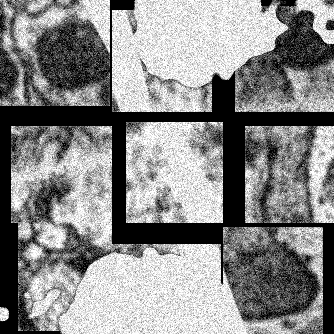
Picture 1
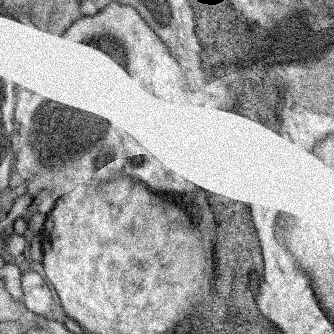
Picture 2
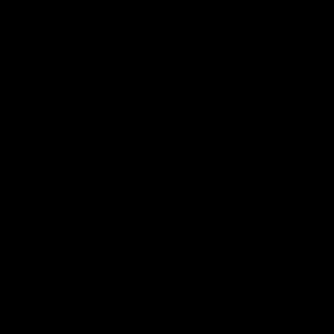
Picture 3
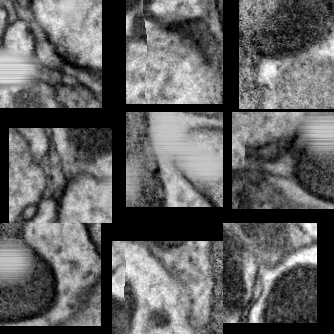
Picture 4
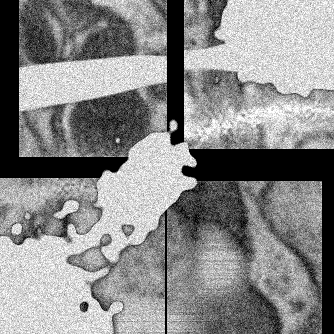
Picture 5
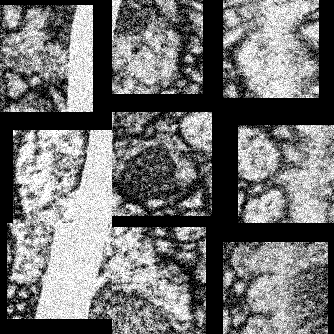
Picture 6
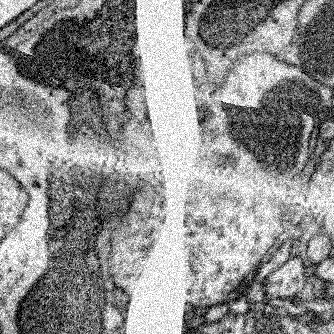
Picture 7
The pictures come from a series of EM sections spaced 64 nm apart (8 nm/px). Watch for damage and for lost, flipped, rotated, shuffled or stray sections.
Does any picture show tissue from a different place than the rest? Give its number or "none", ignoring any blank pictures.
6

